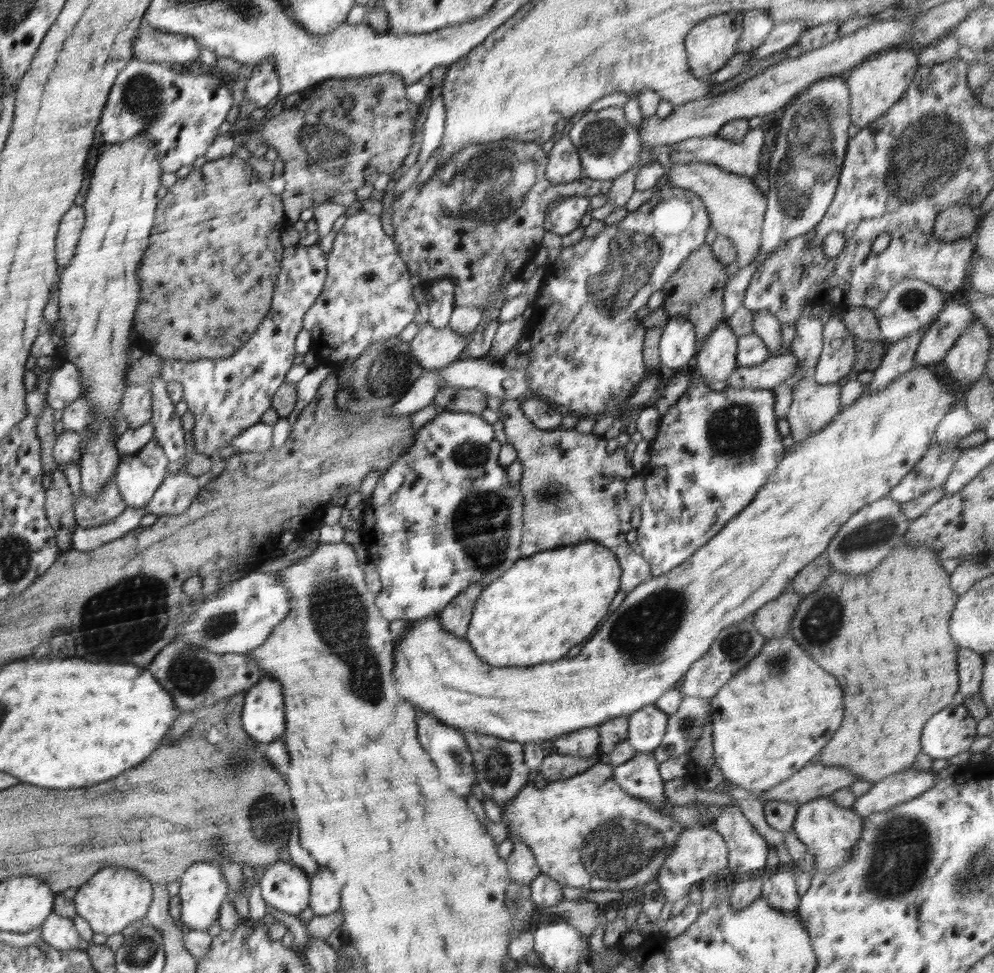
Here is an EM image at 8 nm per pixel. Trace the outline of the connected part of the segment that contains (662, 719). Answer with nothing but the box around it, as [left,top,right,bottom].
[627,703,668,752]

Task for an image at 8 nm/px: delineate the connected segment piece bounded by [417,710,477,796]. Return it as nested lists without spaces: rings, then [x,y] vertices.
[[[418,712],[418,740],[424,746],[424,750],[430,754],[430,758],[434,760],[434,764],[440,770],[440,776],[444,778],[446,786],[450,786],[454,792],[458,792],[460,796],[470,796],[472,794],[472,786],[476,782],[476,767],[474,767],[474,759],[472,753],[468,751],[468,743],[462,736],[462,733],[450,726],[442,725],[436,721],[432,714],[420,714]]]

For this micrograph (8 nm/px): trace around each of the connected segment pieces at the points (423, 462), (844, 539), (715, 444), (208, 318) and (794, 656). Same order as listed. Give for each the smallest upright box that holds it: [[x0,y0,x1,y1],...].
[[359,410,524,622],[825,496,910,574],[636,382,785,577],[136,154,288,361],[710,634,844,795]]

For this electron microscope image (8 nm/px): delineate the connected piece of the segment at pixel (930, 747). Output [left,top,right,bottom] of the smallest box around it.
[922,704,977,759]

